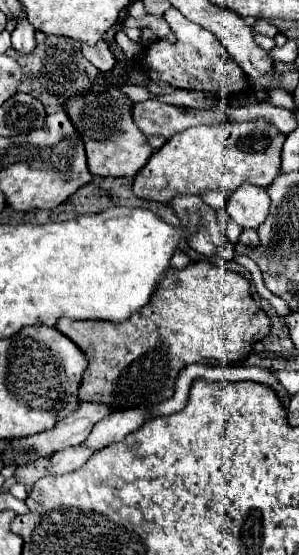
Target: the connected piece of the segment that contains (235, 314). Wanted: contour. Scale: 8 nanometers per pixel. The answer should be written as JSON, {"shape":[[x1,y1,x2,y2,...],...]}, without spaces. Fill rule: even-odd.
{"shape":[[220,260,220,265,214,265,209,261,192,261,190,265,186,265,184,269,170,269,168,275,164,275,164,279,160,279,158,283,158,289,154,291,152,295,152,303,148,303,148,307,144,307,144,311,136,311,136,315,130,315,124,323,108,323,108,321,74,321,74,319,60,319,56,323,56,329,58,331,64,331,66,337,70,337,88,357,88,369,84,373,84,381,82,381,82,387,80,387,80,401,96,401,96,403,106,403,110,405,112,409,120,411,120,409,136,409,136,407,150,407,154,403,160,403,168,397,174,395,174,385,176,385,176,379,178,379,178,371,184,369,186,365,190,363,206,363,206,365,238,365,242,363,248,353,252,351,252,345,264,337,268,337,270,333,270,327,272,327,272,321,270,317,256,305,256,301,252,299,252,293,250,293,250,281,246,279,243,273,238,271,238,268,244,268,233,260,225,262]]}

